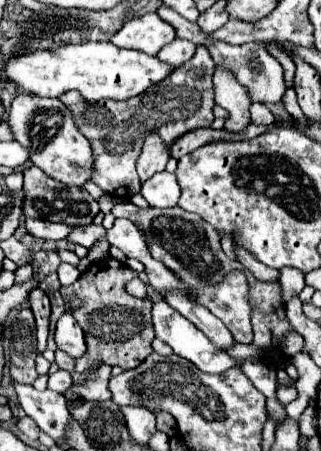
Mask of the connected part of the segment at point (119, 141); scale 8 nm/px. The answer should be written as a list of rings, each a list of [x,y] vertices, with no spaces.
[[[197,45],[195,55],[177,67],[169,77],[149,87],[139,97],[131,97],[125,101],[103,99],[97,103],[85,101],[79,93],[69,91],[59,99],[71,109],[75,125],[87,137],[93,149],[93,171],[91,181],[99,185],[103,191],[115,197],[131,197],[139,193],[141,181],[135,169],[139,159],[143,139],[147,133],[159,133],[165,145],[169,147],[179,135],[199,129],[211,127],[213,123],[213,59],[205,45]]]

